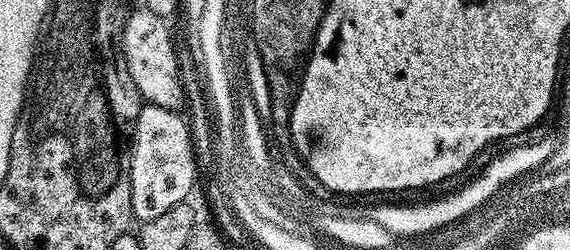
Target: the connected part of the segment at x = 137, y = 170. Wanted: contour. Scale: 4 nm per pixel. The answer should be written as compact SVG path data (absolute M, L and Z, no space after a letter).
M150 104L144 105L137 116L137 120L133 127L133 137L131 139L129 153L131 155L131 212L140 223L148 222L149 220L157 220L157 216L161 216L168 208L173 208L173 204L188 201L189 195L187 195L187 193L189 193L194 186L197 186L197 180L195 184L195 176L197 177L197 150L192 145L191 128L188 119L184 117L184 115L182 118L182 116L179 115L179 112L176 112L175 110L166 110L160 106L153 106Z

